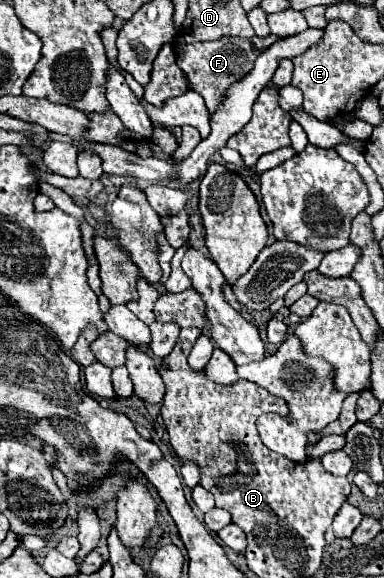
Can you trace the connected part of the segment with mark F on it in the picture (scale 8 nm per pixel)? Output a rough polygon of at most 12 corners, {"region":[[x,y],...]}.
{"region":[[277,35],[185,41],[173,49],[209,113]]}

